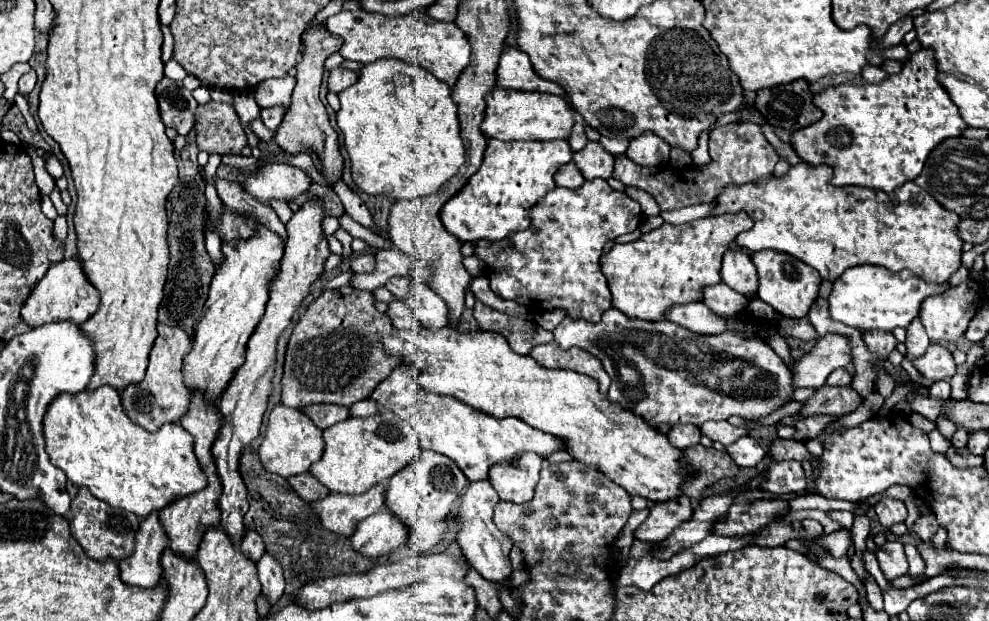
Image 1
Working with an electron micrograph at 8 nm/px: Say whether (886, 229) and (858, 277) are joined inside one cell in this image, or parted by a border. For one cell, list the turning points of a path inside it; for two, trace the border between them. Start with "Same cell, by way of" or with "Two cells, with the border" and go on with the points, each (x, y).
Two cells, with the border (834, 282), (842, 276), (846, 269), (854, 268), (856, 265), (867, 264), (885, 267), (893, 272), (908, 270), (928, 283), (942, 284), (949, 280)

